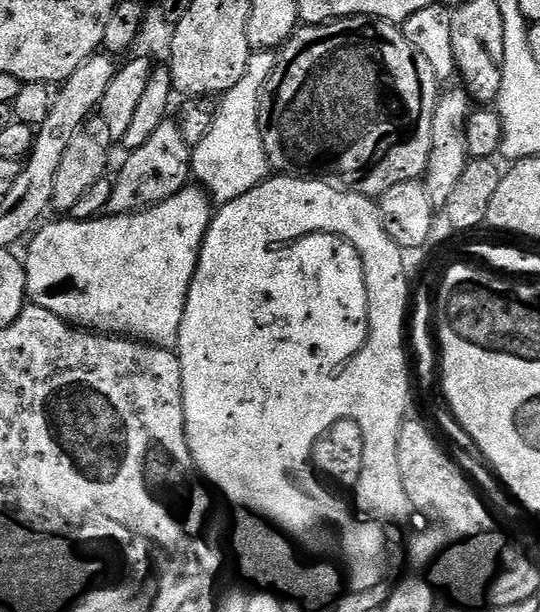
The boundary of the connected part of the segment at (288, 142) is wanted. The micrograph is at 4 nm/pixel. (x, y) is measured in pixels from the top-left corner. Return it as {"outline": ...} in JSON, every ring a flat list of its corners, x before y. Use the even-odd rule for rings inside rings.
{"outline":[[363,17,334,19,331,23,314,23,311,25,301,26,294,34,292,34,291,37,288,38,287,43,285,43,283,47,279,48,278,54,276,55,276,64,274,65,274,69,266,81,264,90,260,93,260,136,264,142,264,148,266,149,266,157,268,158,269,168,271,168,273,172,282,175,294,175,301,179,327,180,329,177,332,177,328,175,337,175,337,177,341,179,339,182,343,184,345,188,358,188,360,194,369,197,378,197,382,193,386,193,386,189,390,189,390,185,402,185,402,181,410,181,411,179,419,180,421,176,423,176,424,170,428,168,428,158,430,157,430,121,432,120,429,104,424,104,424,83,420,80,420,71,422,75,421,64,418,62,415,53,413,53,410,49,410,45,407,41,405,41,404,35,401,33,399,26]]}

